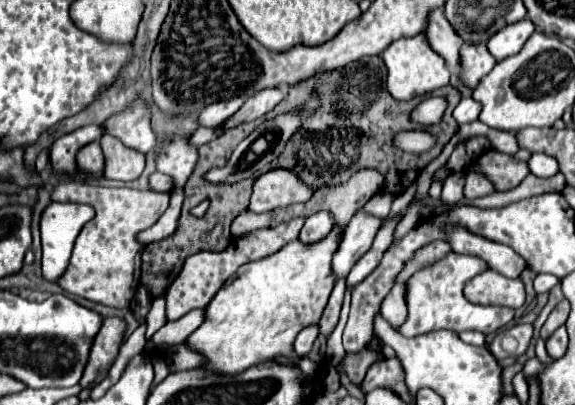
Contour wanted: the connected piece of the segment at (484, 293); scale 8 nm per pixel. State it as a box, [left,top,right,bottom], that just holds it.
[464,270,524,308]

